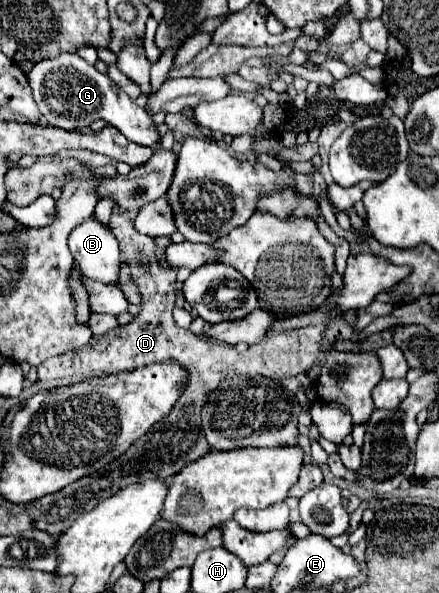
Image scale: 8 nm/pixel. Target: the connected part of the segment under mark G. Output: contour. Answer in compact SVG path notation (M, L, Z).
M60 54L44 62L34 64L28 74L32 86L34 102L50 126L62 130L80 130L90 126L94 120L104 120L106 124L118 128L130 142L140 146L154 146L158 140L156 126L152 124L146 110L128 98L106 74L100 74L94 66L86 64L78 54Z

